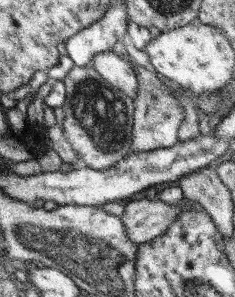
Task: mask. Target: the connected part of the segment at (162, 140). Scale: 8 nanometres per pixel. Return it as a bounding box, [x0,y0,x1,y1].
[111,41,183,154]

